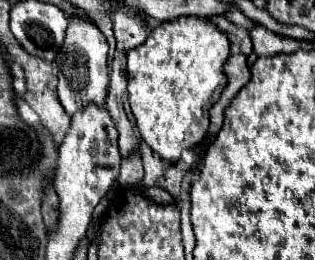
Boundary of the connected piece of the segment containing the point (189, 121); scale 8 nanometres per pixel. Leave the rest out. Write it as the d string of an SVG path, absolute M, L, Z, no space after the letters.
M180 16L170 22L162 22L150 30L144 44L132 48L128 54L128 98L136 116L142 140L168 162L178 162L182 150L196 146L208 132L208 110L220 98L226 88L224 62L230 56L228 36L210 20L198 16Z

